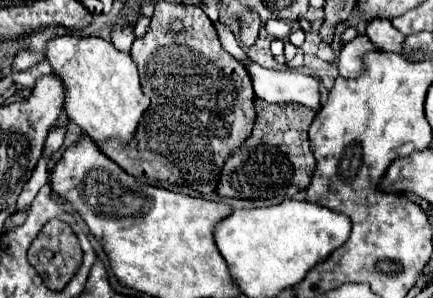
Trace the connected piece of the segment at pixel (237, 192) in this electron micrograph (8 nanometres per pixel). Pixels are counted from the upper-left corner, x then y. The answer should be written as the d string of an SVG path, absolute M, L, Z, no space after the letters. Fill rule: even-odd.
M253 100L255 104L255 124L251 136L225 160L221 168L221 178L217 182L217 194L229 198L275 198L275 196L295 196L305 190L311 182L315 170L315 158L309 148L307 130L315 118L315 112L301 104L269 104L265 100ZM285 134L301 134L299 144L289 146Z

